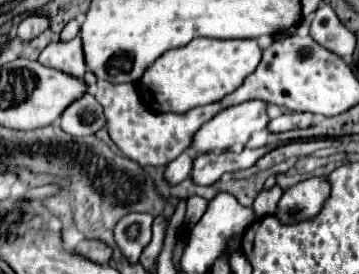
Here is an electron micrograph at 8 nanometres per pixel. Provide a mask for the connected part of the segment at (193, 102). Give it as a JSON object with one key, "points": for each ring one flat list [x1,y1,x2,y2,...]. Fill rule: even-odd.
{"points":[[193,39,183,47,163,53,137,81,143,101,157,113,185,113,193,107,215,103,233,93,261,61,261,47,255,39]]}

